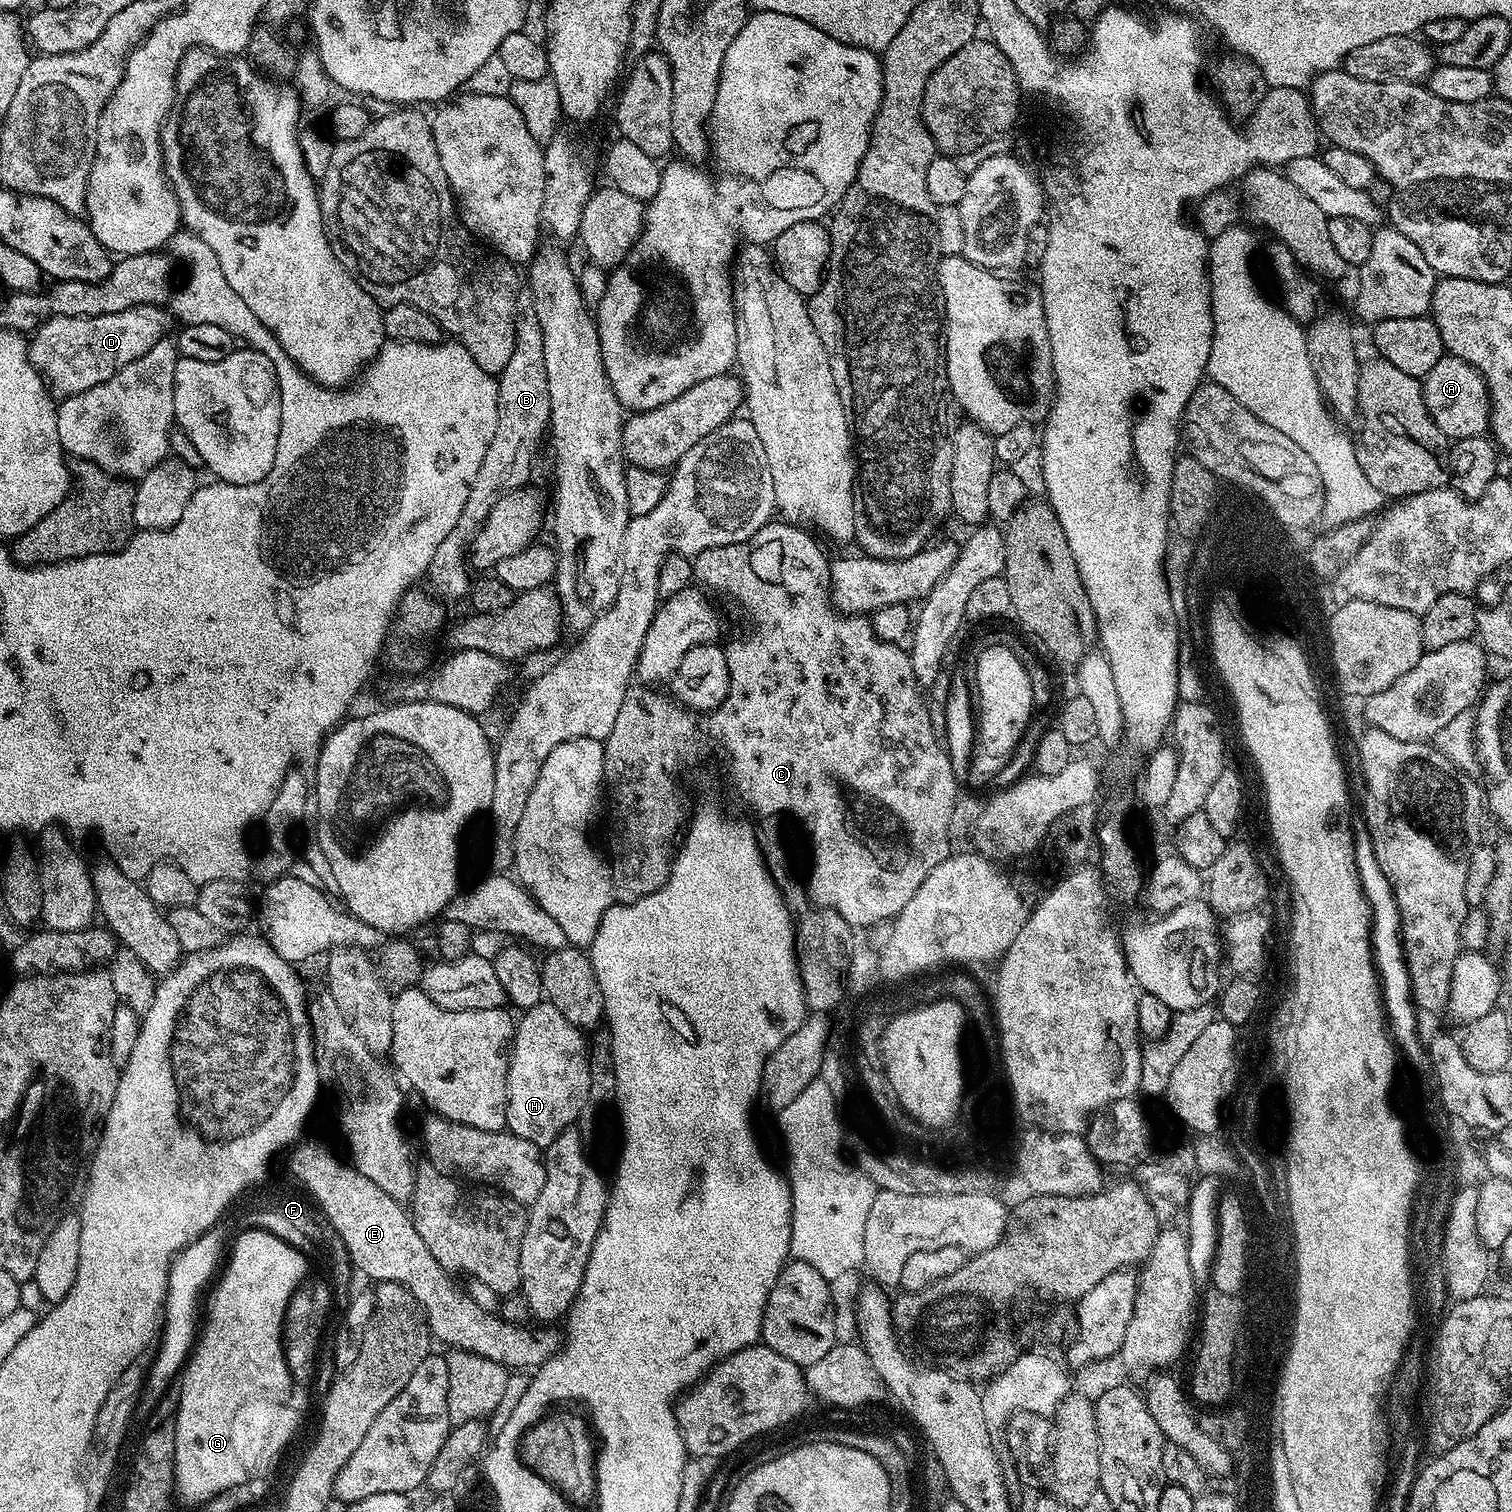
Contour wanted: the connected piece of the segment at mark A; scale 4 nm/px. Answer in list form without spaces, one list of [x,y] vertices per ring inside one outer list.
[[[1445,354],[1436,363],[1434,370],[1423,376],[1422,383],[1426,410],[1430,410],[1434,426],[1438,426],[1438,430],[1442,430],[1442,434],[1447,436],[1449,441],[1483,437],[1489,431],[1492,422],[1492,400],[1488,397],[1488,387],[1482,374],[1478,374],[1474,366],[1462,362],[1462,358]]]

